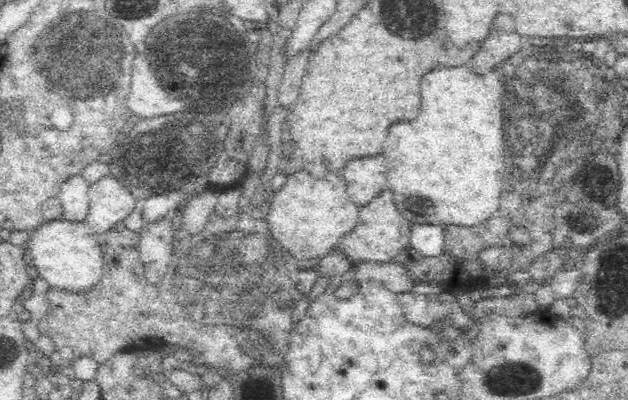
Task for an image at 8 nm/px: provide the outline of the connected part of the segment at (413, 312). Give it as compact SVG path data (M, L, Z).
M406 291L397 295L402 315L410 324L419 328L431 328L446 314L455 320L456 327L468 324L469 314L462 311L454 295L418 295Z

